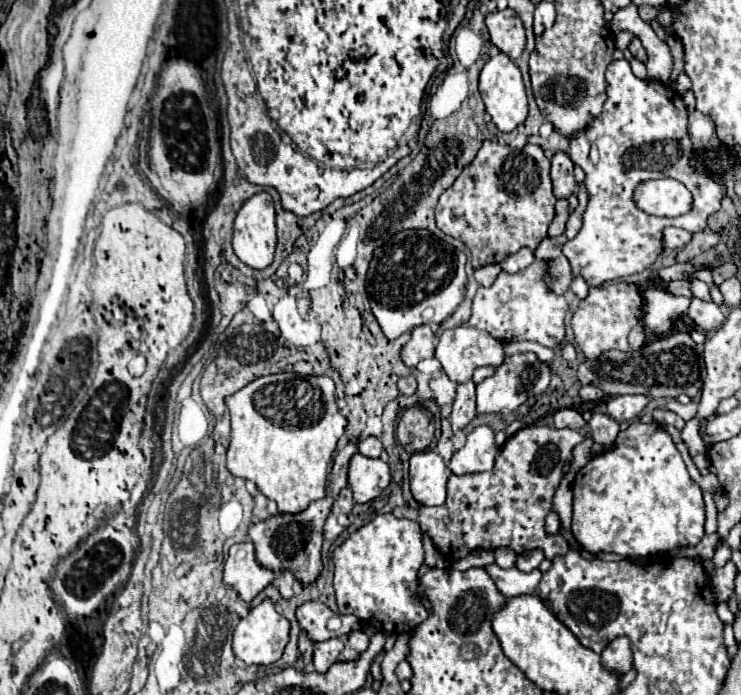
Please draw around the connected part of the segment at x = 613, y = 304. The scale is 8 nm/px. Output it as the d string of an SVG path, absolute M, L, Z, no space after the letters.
M611 281L601 287L591 287L589 295L579 303L579 307L571 319L571 327L575 333L577 345L585 353L585 357L595 359L601 353L611 351L611 349L629 351L627 335L635 327L635 321L639 321L641 307L643 307L643 297L633 283Z

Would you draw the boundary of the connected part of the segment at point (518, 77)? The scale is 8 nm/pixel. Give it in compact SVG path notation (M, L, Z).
M499 53L485 63L479 75L479 91L487 113L491 115L491 121L501 133L511 133L517 125L521 125L527 119L529 105L527 105L523 75L521 75L521 69L505 53Z

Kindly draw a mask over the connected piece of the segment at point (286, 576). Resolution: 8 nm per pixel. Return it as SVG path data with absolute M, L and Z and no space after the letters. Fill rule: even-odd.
M285 569L281 575L277 575L275 577L275 581L273 581L273 585L279 589L279 593L283 595L283 597L291 597L293 595L293 583L295 583L295 575L289 571L289 569Z

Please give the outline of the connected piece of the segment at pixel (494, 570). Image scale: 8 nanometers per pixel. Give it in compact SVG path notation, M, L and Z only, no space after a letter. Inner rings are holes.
M493 563L493 565L487 565L485 571L493 579L495 587L499 589L499 593L503 593L505 597L535 593L537 591L537 585L541 581L541 571L539 569L535 569L531 573L523 573L519 569L503 571L497 563Z

